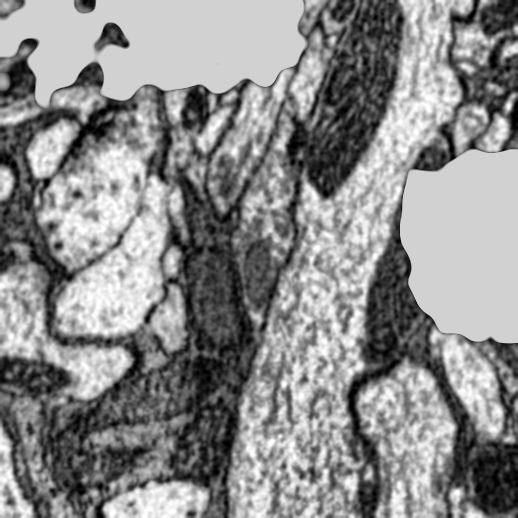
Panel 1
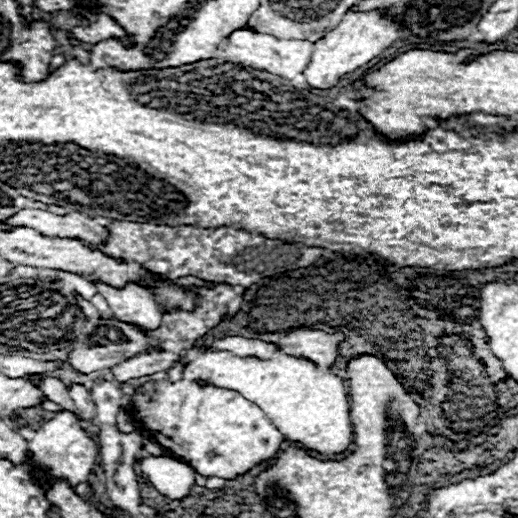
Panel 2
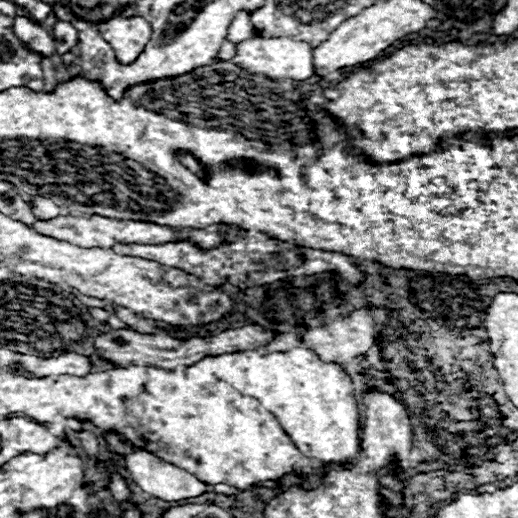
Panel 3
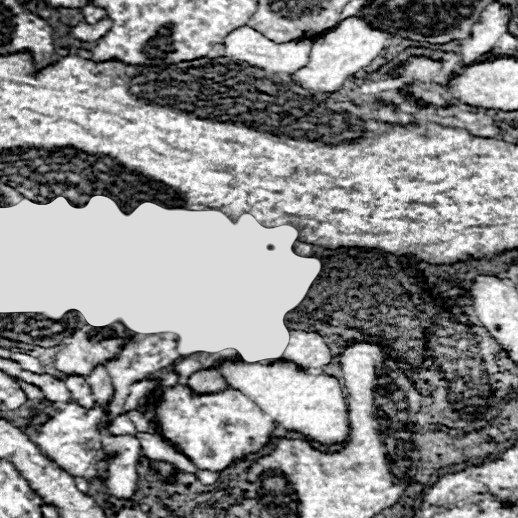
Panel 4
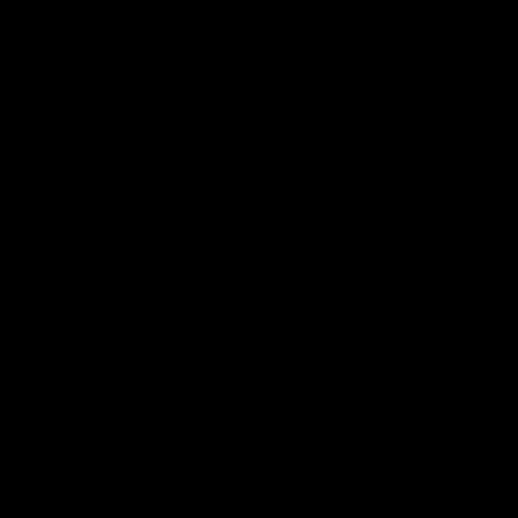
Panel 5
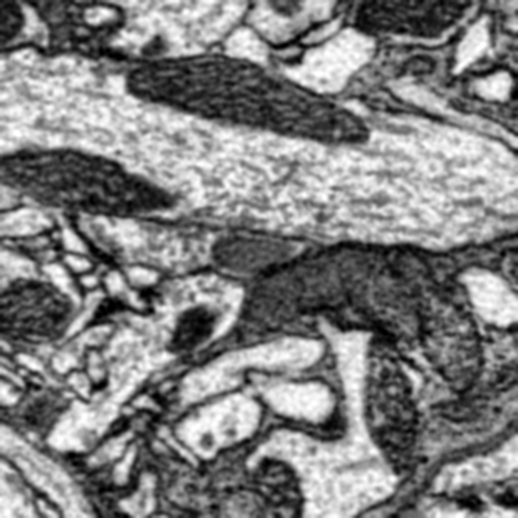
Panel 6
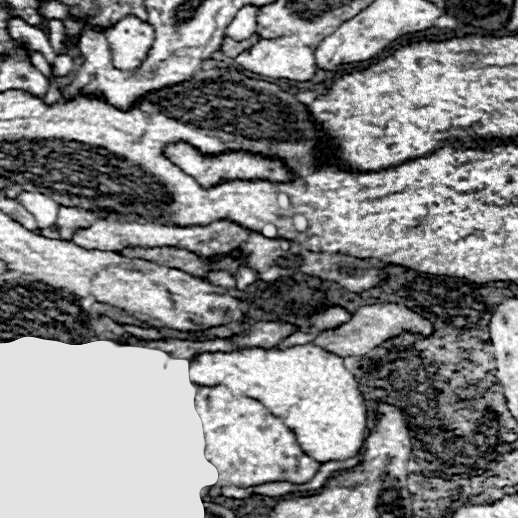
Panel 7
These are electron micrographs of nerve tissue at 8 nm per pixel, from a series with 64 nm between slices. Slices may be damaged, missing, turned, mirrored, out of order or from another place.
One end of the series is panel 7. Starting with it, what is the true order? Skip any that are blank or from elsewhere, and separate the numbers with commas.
7, 3, 1, 2, 4, 6

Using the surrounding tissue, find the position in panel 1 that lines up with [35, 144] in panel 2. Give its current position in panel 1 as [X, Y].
[392, 45]

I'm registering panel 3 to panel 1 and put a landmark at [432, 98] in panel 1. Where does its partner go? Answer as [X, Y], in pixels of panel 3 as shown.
[84, 100]

